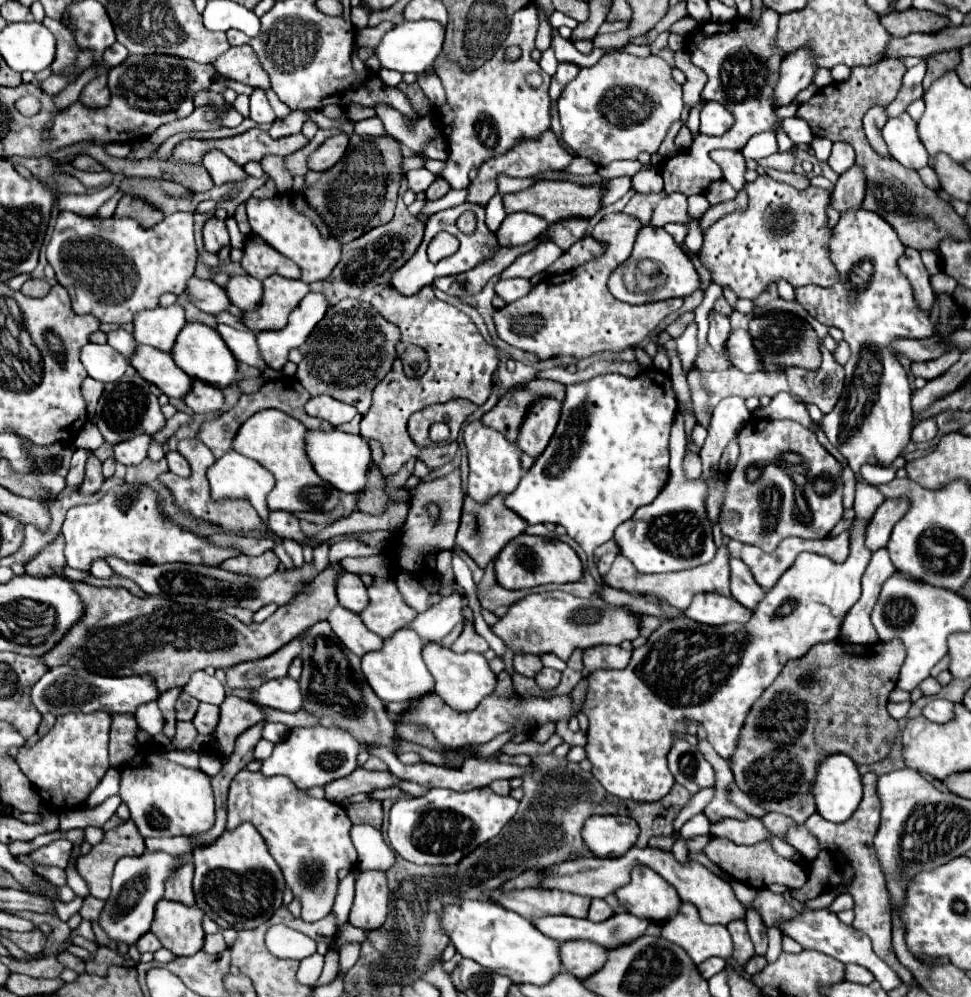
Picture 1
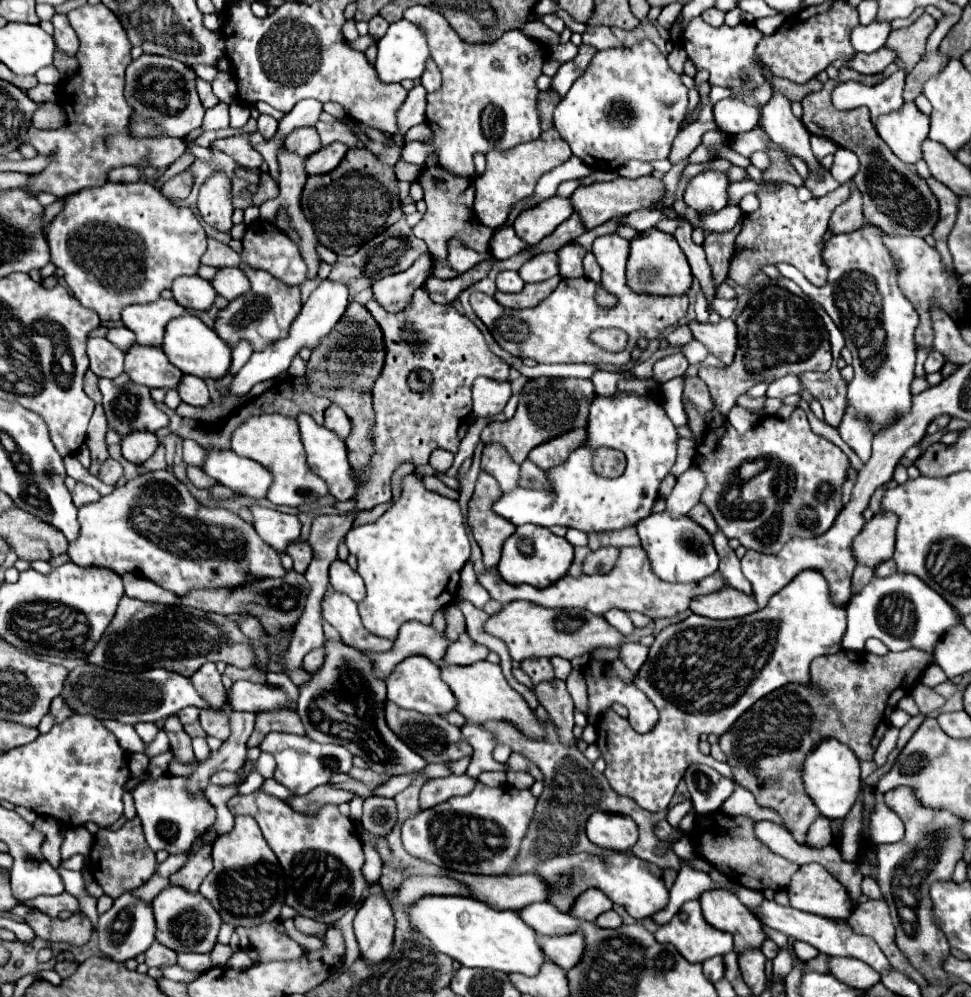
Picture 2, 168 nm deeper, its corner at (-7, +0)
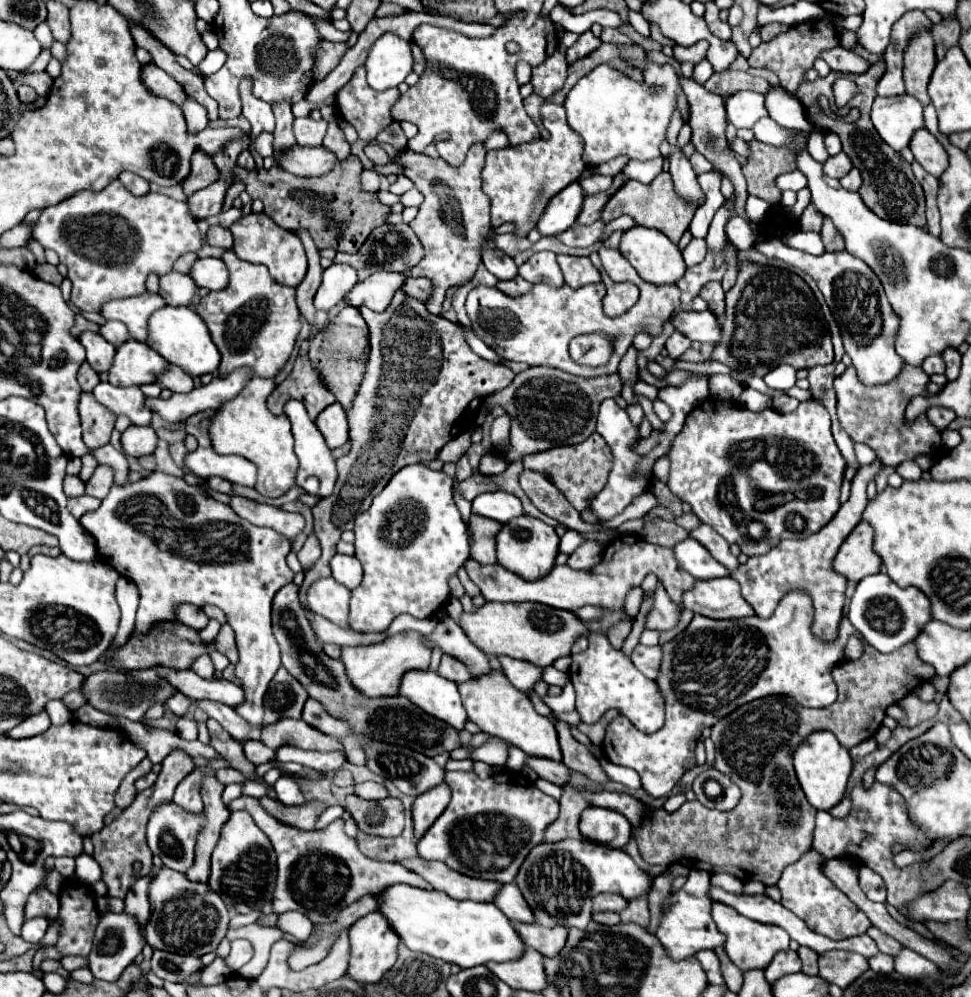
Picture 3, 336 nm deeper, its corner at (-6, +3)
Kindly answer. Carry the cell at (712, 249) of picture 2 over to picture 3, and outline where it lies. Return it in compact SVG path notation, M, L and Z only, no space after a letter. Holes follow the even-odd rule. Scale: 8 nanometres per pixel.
M719 281L707 283L701 289L699 295L709 303L709 311L715 313L715 317L719 317L723 321L723 315L725 315L725 291L721 289L721 283Z

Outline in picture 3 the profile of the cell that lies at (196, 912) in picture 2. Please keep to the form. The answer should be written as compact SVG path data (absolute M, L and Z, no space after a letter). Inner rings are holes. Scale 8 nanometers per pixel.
M161 867L149 885L151 917L145 929L145 939L153 949L169 953L205 955L217 949L229 927L229 911L223 899L203 883L189 881L183 873Z

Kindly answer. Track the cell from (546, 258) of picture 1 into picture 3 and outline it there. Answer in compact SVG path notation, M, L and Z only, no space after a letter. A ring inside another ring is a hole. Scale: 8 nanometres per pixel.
M551 251L535 253L527 263L519 267L519 275L529 283L547 283L553 287L561 287L565 283L555 253Z

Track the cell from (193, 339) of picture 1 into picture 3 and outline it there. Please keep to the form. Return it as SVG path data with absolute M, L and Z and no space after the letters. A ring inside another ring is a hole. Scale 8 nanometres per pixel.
M165 305L163 309L155 311L149 317L147 329L149 329L147 345L151 349L155 349L169 363L179 365L187 375L201 377L205 373L217 371L219 361L221 361L219 349L211 341L211 335L209 335L205 321L195 313L193 307L169 307L169 305Z

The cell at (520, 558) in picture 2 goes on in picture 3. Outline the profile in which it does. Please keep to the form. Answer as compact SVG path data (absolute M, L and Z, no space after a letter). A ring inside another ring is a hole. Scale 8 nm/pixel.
M529 515L503 523L503 529L497 533L497 561L505 569L519 573L523 579L531 579L531 581L545 577L551 571L551 567L555 565L557 547L559 547L559 537L555 529Z

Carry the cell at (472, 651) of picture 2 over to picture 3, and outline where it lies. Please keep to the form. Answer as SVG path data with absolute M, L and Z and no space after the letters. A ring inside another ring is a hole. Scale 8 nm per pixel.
M443 655L441 659L441 665L439 665L439 675L449 679L449 681L455 681L455 683L463 683L463 681L469 681L469 671L463 663L455 661L453 657L449 655Z

